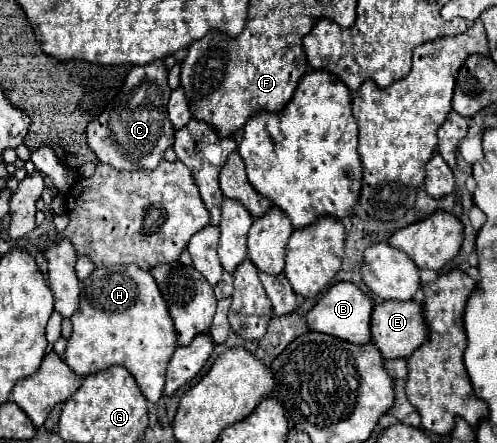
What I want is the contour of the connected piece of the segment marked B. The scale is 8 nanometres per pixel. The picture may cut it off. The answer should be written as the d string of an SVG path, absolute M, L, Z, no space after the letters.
M337 282L331 286L323 298L313 306L313 310L307 316L307 324L315 332L333 334L341 340L353 342L353 344L369 344L371 342L371 312L373 312L373 300L355 284L351 282Z

